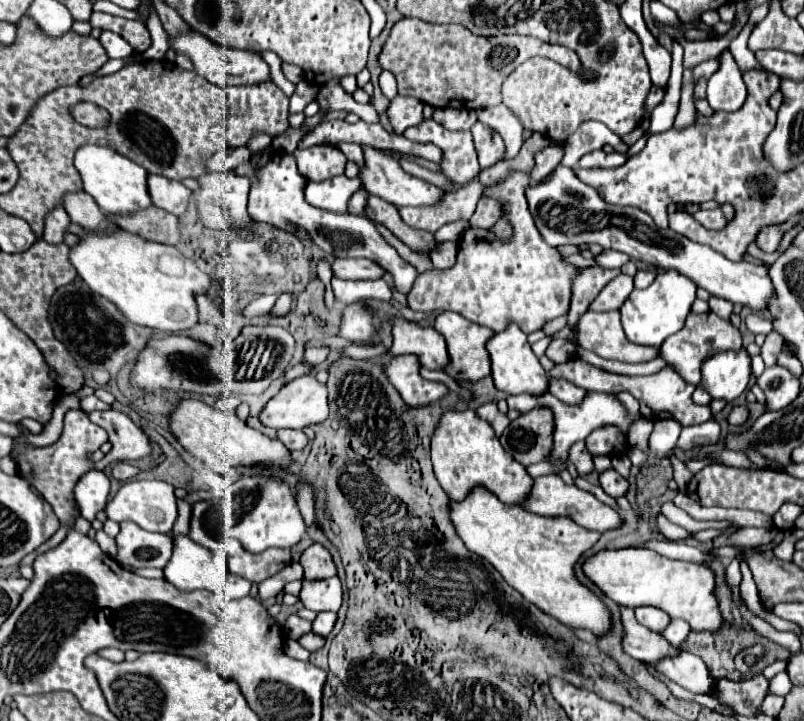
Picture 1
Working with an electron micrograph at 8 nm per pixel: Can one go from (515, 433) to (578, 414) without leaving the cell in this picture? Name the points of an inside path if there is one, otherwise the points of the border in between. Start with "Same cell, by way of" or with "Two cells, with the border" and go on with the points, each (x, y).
Two cells, with the border (521, 414), (539, 407), (546, 407), (552, 410), (555, 426), (552, 454), (550, 454), (549, 461)

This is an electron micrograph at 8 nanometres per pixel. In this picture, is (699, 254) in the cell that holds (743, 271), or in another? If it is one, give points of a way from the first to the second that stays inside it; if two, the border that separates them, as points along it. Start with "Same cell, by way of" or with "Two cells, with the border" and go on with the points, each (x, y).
Same cell, by way of (721, 264)

